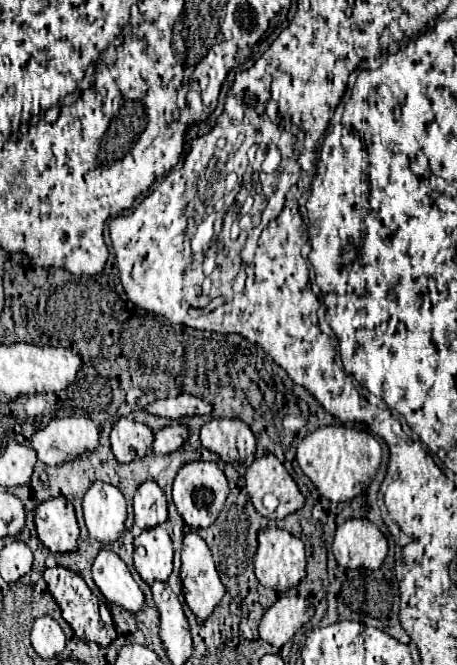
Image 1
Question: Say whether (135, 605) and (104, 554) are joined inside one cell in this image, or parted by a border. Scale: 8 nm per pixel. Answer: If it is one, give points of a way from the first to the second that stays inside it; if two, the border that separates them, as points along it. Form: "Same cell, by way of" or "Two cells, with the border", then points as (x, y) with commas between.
Same cell, by way of (114, 580)

